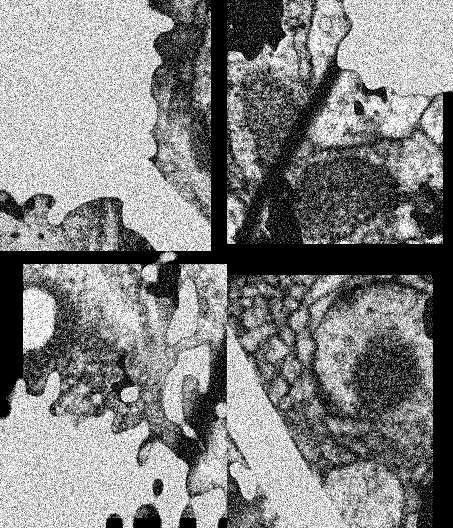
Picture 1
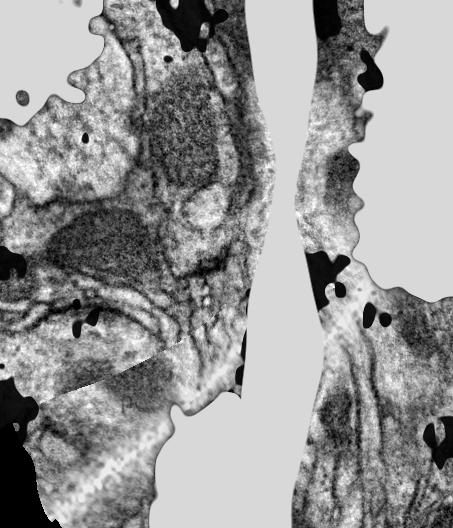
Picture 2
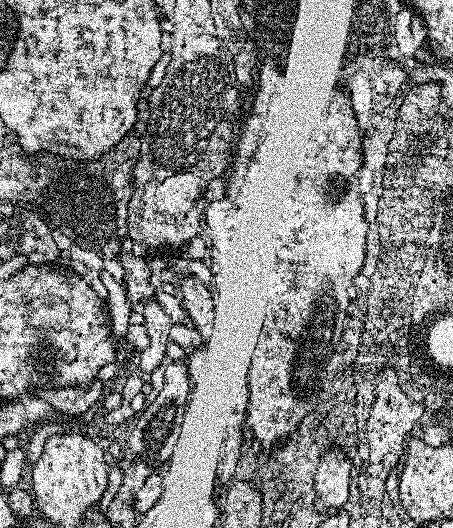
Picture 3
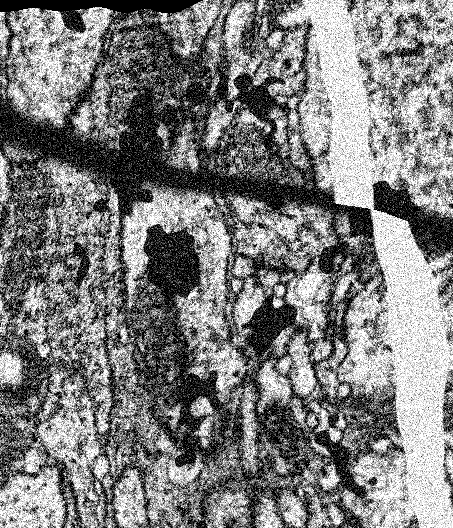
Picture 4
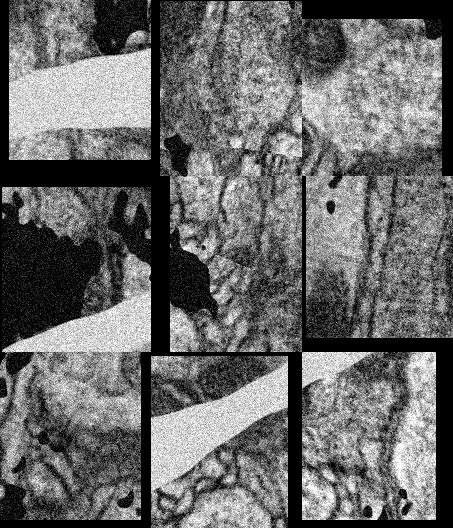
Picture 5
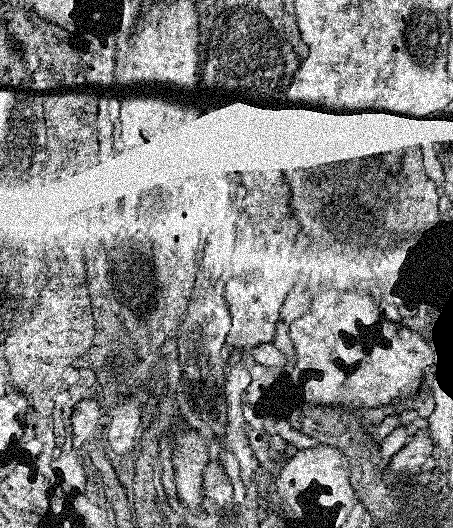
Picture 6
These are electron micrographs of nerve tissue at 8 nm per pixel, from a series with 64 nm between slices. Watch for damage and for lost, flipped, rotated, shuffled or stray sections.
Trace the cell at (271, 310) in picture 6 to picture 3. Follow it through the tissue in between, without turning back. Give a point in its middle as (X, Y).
(138, 274)

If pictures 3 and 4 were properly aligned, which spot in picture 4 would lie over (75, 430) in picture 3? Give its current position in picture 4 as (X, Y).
(372, 452)

